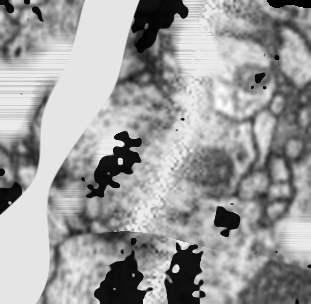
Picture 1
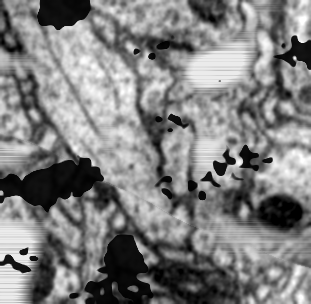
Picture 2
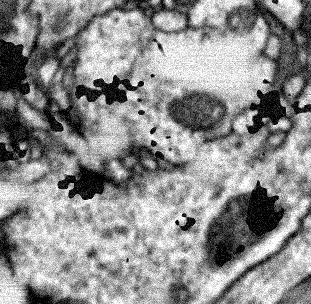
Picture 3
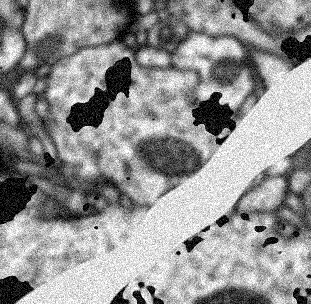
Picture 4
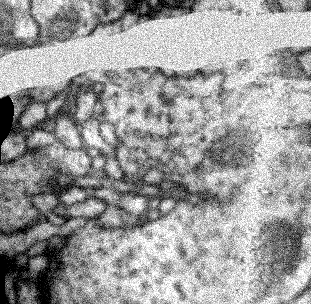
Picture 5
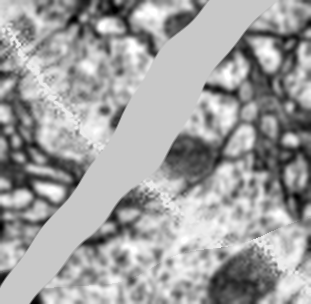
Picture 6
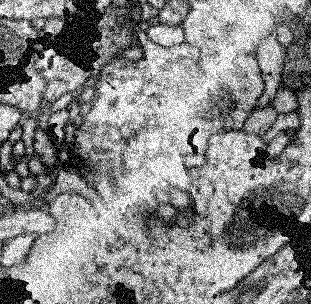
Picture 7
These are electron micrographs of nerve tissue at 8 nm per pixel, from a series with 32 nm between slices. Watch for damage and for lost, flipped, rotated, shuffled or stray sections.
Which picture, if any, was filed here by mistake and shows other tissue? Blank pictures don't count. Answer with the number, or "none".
2

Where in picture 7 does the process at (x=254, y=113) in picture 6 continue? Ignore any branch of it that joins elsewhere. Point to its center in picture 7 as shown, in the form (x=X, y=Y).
(x=271, y=57)

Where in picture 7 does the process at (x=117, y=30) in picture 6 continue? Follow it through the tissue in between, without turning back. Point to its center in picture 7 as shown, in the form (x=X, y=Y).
(x=166, y=35)

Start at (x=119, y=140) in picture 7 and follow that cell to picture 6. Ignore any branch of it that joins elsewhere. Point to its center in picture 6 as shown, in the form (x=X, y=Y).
(x=113, y=98)

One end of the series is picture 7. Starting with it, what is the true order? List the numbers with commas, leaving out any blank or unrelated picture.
7, 1, 3, 4, 5, 6

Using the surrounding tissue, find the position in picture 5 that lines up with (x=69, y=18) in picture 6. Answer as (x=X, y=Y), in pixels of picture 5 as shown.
(x=124, y=8)

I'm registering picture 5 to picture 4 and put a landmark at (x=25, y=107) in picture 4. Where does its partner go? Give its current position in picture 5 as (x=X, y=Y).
(x=87, y=132)

